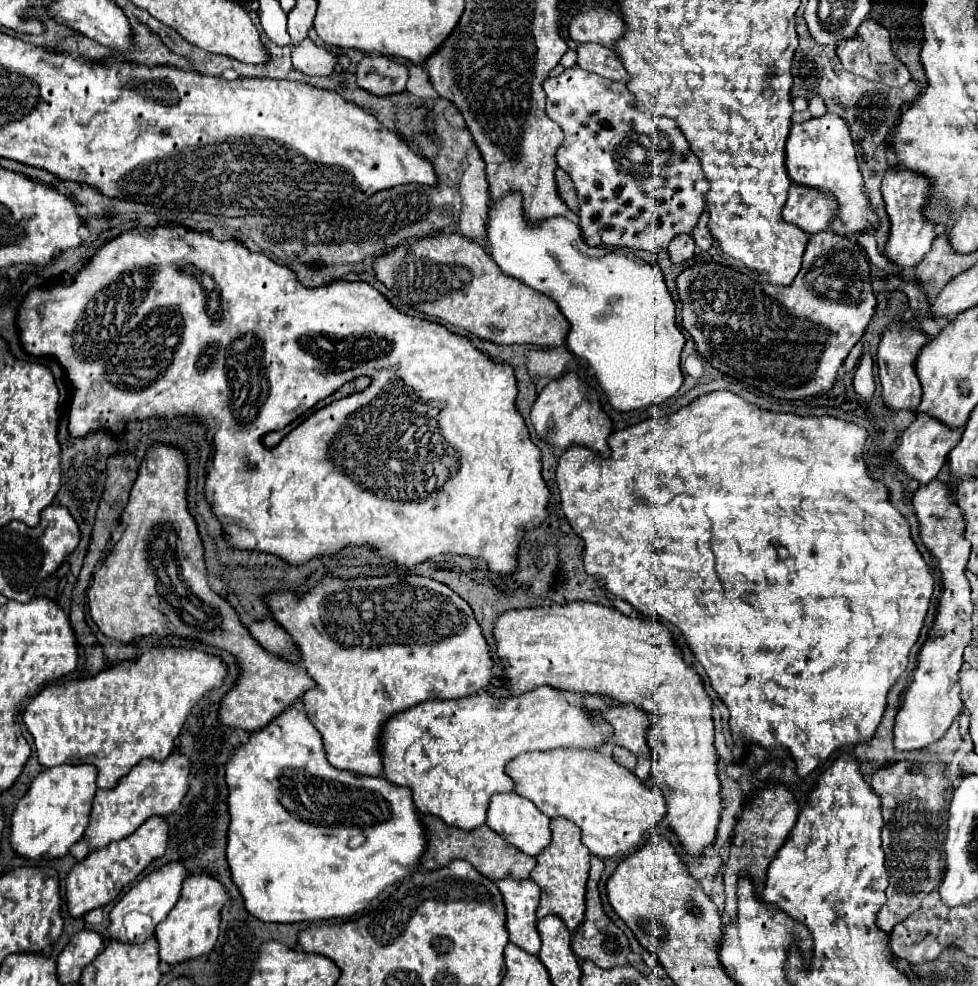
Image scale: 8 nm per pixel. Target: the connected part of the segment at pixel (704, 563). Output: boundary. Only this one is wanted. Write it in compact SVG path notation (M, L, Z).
M717 390L699 396L667 418L652 417L613 432L609 436L611 458L607 460L595 458L589 448L573 446L561 454L557 466L561 508L575 534L585 540L585 570L603 580L611 594L629 602L642 616L657 616L675 624L727 706L733 738L751 740L765 750L789 750L801 778L823 766L835 750L873 738L887 708L887 694L907 668L909 650L919 638L933 594L933 576L911 542L907 520L889 504L887 488L867 472L861 458L865 438L865 428L833 416L777 414L749 404L729 390Z

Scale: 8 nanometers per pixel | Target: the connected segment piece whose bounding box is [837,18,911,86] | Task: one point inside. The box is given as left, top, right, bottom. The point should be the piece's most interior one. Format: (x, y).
(870, 54)

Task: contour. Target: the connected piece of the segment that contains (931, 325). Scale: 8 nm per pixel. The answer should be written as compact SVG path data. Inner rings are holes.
M921 318L919 320L919 326L921 326L921 330L925 332L925 336L927 336L927 342L931 342L945 326L949 324L949 320L947 318L939 318L939 320L931 320L931 318Z

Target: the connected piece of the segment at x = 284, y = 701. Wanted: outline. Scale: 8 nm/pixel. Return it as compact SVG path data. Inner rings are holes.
M153 446L141 462L139 476L131 488L129 502L121 514L123 534L93 574L91 588L87 590L89 610L99 630L117 642L127 644L137 636L149 636L151 632L157 632L159 636L175 634L175 636L195 638L231 652L239 660L241 676L237 686L225 694L219 710L219 720L231 728L257 732L265 728L269 722L273 722L273 718L279 716L283 710L291 708L297 700L301 700L307 690L315 688L315 680L307 674L305 668L299 668L299 664L287 662L261 648L257 640L249 634L249 630L241 624L239 614L233 610L233 606L211 590L205 578L203 544L195 520L187 510L185 488L187 488L187 468L183 454L171 446Z

